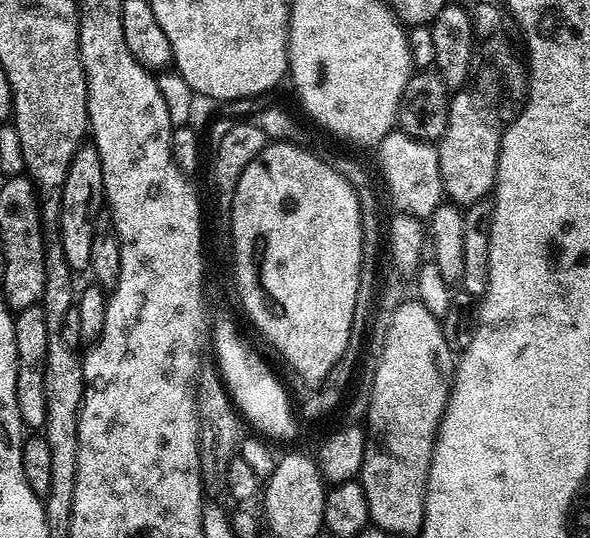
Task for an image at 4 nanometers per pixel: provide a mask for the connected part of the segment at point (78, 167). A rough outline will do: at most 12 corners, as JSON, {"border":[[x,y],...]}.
{"border":[[92,146],[63,182],[63,251],[74,273],[91,262],[103,212],[103,166]]}

